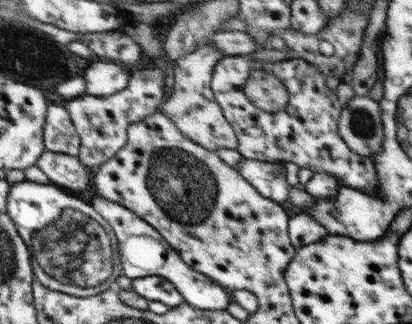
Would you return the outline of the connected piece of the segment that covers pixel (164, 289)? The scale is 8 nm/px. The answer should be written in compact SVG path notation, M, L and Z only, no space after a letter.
M151 275L131 279L131 292L146 301L160 302L168 308L183 304L183 298L175 286L160 276Z

